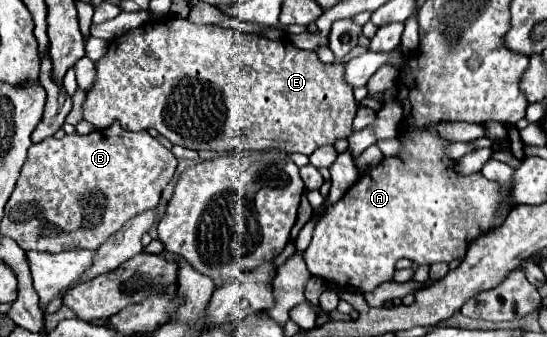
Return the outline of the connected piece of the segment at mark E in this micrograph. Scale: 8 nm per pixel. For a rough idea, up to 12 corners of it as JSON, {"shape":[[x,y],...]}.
{"shape":[[163,20],[95,62],[83,118],[215,152],[353,134],[341,62]]}

